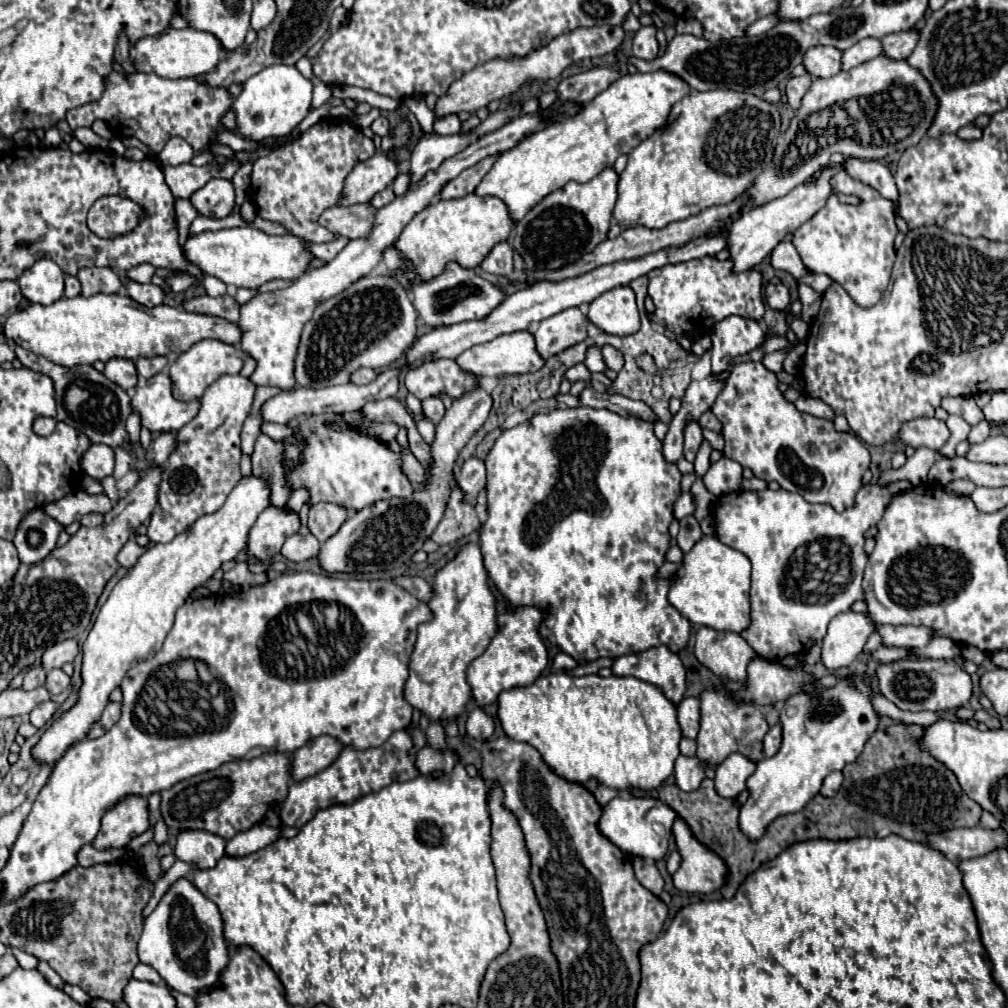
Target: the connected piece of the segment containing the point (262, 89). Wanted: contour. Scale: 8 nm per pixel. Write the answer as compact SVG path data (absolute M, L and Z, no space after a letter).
M270 65L242 85L242 91L232 101L230 109L236 117L238 135L254 141L286 137L296 131L298 123L312 109L312 81L308 81L294 65Z

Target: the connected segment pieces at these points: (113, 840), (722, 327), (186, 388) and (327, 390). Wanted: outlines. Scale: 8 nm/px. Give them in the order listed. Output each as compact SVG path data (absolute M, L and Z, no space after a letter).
M126 797L116 803L104 817L102 827L94 839L96 849L124 849L130 839L148 829L148 805L144 797Z
M730 315L712 327L712 373L722 373L730 359L756 349L766 333L756 321Z
M206 339L194 343L188 351L180 353L178 359L168 367L168 377L172 381L172 395L180 401L192 401L200 399L200 393L208 385L212 385L218 377L222 375L236 375L242 369L242 359L236 353L234 345L224 345L222 341L216 339Z
M386 369L386 371L378 373L378 377L372 383L366 383L366 385L344 383L344 385L334 385L334 387L324 387L324 389L296 387L296 391L292 391L292 393L284 393L282 391L274 399L270 399L270 401L264 403L262 417L264 417L264 421L270 421L270 423L288 423L292 417L298 417L298 415L360 411L368 401L394 397L396 391L398 391L398 377L400 377L400 369Z

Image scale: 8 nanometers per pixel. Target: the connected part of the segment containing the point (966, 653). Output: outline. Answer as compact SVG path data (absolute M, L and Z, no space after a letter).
M968 645L963 646L961 650L961 654L969 661L975 663L976 665L980 665L986 658L986 653L980 651L974 646Z

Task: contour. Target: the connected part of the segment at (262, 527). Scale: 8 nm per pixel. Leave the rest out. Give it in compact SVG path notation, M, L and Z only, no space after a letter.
M266 507L248 533L246 553L262 563L270 563L274 557L278 557L286 537L294 535L298 529L300 523L296 513Z

